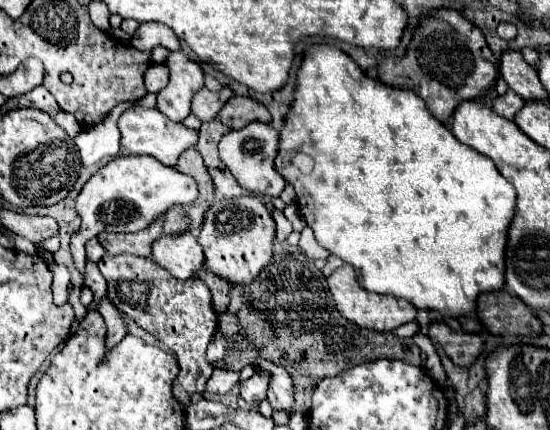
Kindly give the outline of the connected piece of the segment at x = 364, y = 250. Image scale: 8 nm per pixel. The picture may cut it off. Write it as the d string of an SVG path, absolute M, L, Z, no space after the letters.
M314 43L308 45L300 69L296 71L296 85L294 85L294 99L290 103L288 113L284 115L284 125L280 129L278 141L278 155L274 159L276 171L288 181L296 195L298 195L298 209L306 225L314 231L316 241L328 249L332 255L340 257L348 265L356 269L360 285L374 293L394 295L406 301L412 301L418 309L436 309L442 315L466 315L476 309L476 297L484 291L494 291L504 287L504 225L508 225L508 217L512 215L512 205L516 205L516 191L504 177L500 177L496 165L488 161L476 149L460 143L432 113L428 113L424 101L416 97L410 89L394 89L368 77L356 61L346 55L342 49Z

